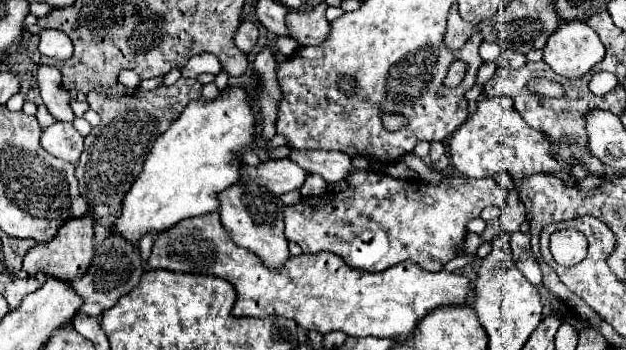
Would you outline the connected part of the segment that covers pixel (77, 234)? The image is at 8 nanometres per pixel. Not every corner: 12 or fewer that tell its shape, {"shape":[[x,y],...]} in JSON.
{"shape":[[93,219],[65,221],[35,245],[21,277],[73,281],[93,259]]}

